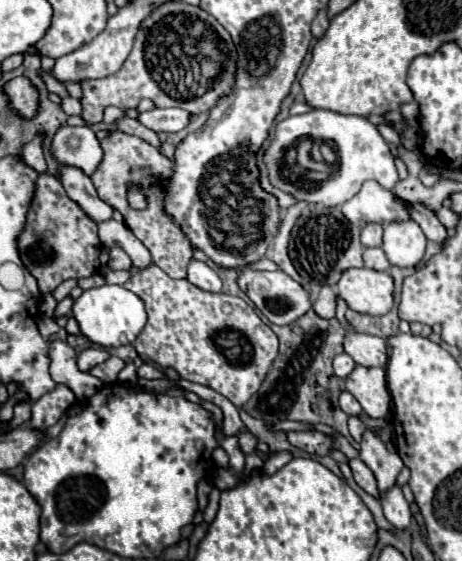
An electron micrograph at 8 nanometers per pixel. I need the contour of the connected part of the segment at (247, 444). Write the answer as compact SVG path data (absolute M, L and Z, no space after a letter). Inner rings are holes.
M241 429L239 435L237 435L237 439L239 439L239 449L241 449L245 455L257 451L257 449L255 449L255 441L257 441L257 439L255 439L255 435L251 435L249 429Z

